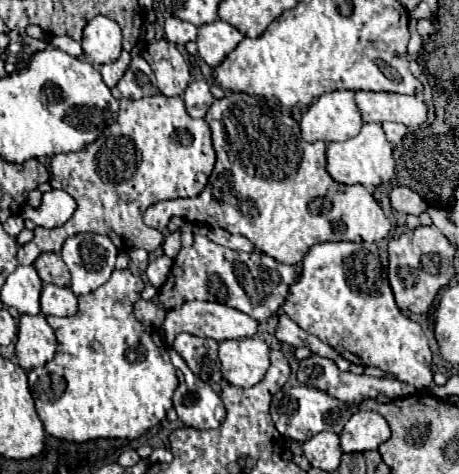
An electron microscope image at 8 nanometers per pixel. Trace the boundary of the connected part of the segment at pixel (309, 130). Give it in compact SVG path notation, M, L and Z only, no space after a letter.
M335 90L323 94L303 114L301 136L307 142L341 142L359 134L363 122L351 90Z

